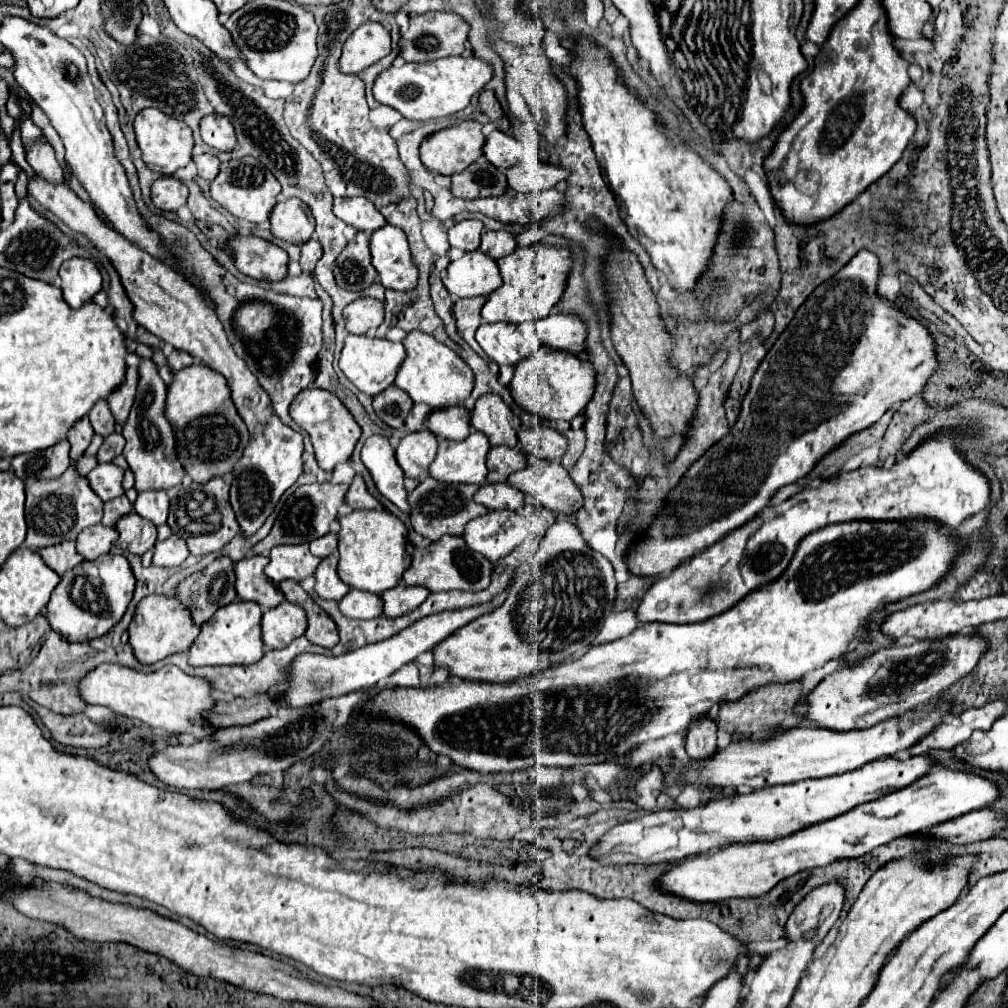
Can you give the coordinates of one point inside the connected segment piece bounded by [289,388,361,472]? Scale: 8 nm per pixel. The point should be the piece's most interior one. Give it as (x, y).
(334, 432)

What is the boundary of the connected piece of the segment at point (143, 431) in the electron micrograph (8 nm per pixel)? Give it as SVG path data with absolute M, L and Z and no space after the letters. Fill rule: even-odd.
M141 358L141 380L139 380L139 390L135 396L135 404L131 408L131 414L127 418L127 424L123 428L123 436L127 440L123 456L129 462L129 468L135 476L135 490L145 492L145 490L169 490L177 484L181 484L185 470L181 462L177 460L175 454L175 436L173 428L165 418L165 396L167 396L167 386L163 384L157 366L151 360Z

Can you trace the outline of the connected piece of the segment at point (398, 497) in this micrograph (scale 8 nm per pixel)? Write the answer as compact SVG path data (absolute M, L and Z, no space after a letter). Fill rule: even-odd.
M373 434L365 440L363 450L361 450L361 460L365 468L369 470L371 478L379 486L379 492L391 500L397 508L403 512L409 512L407 504L407 492L403 488L403 470L397 464L395 450L389 444L389 440L381 434Z

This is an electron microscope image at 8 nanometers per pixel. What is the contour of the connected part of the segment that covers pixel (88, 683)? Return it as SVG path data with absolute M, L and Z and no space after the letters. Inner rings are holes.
M101 664L89 670L79 682L79 696L87 704L99 704L111 708L115 714L137 718L153 730L165 734L193 734L195 738L205 738L215 730L203 730L199 714L213 706L215 700L209 696L211 686L199 676L189 676L177 666L163 666L157 672L137 672L121 664Z

